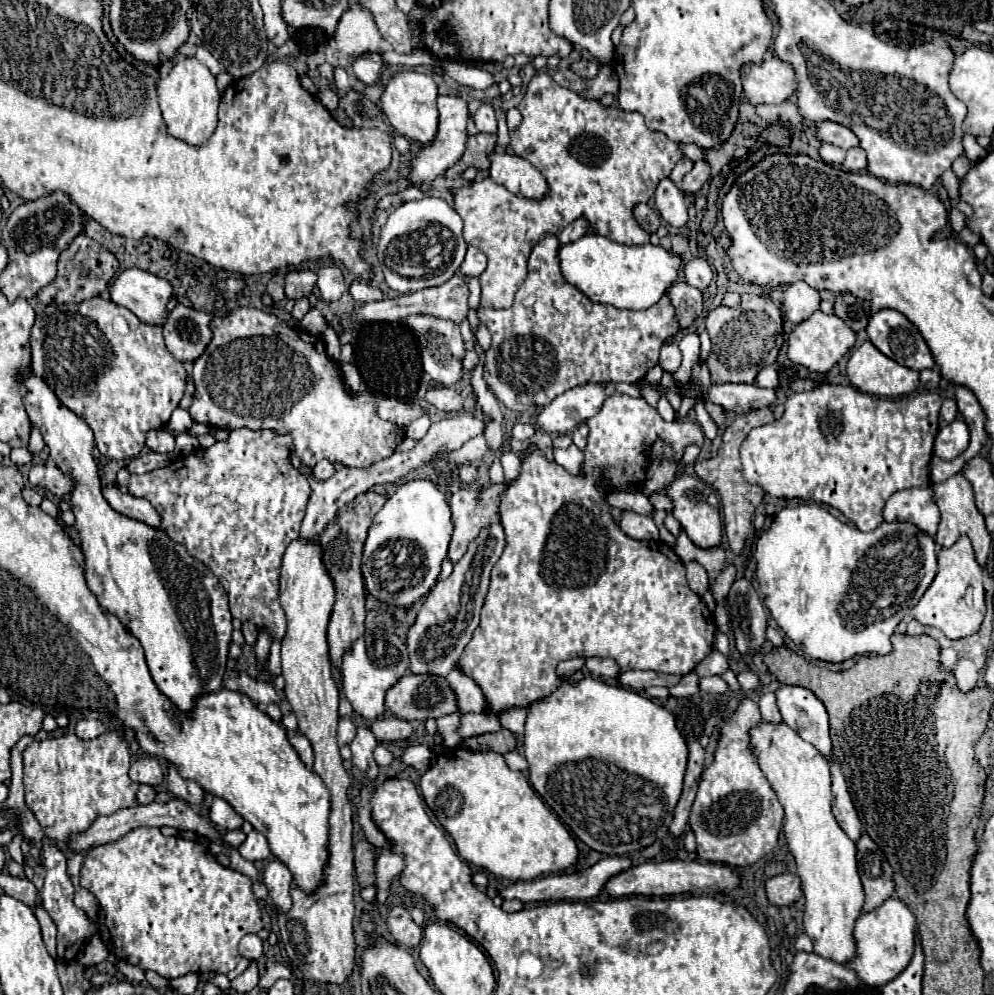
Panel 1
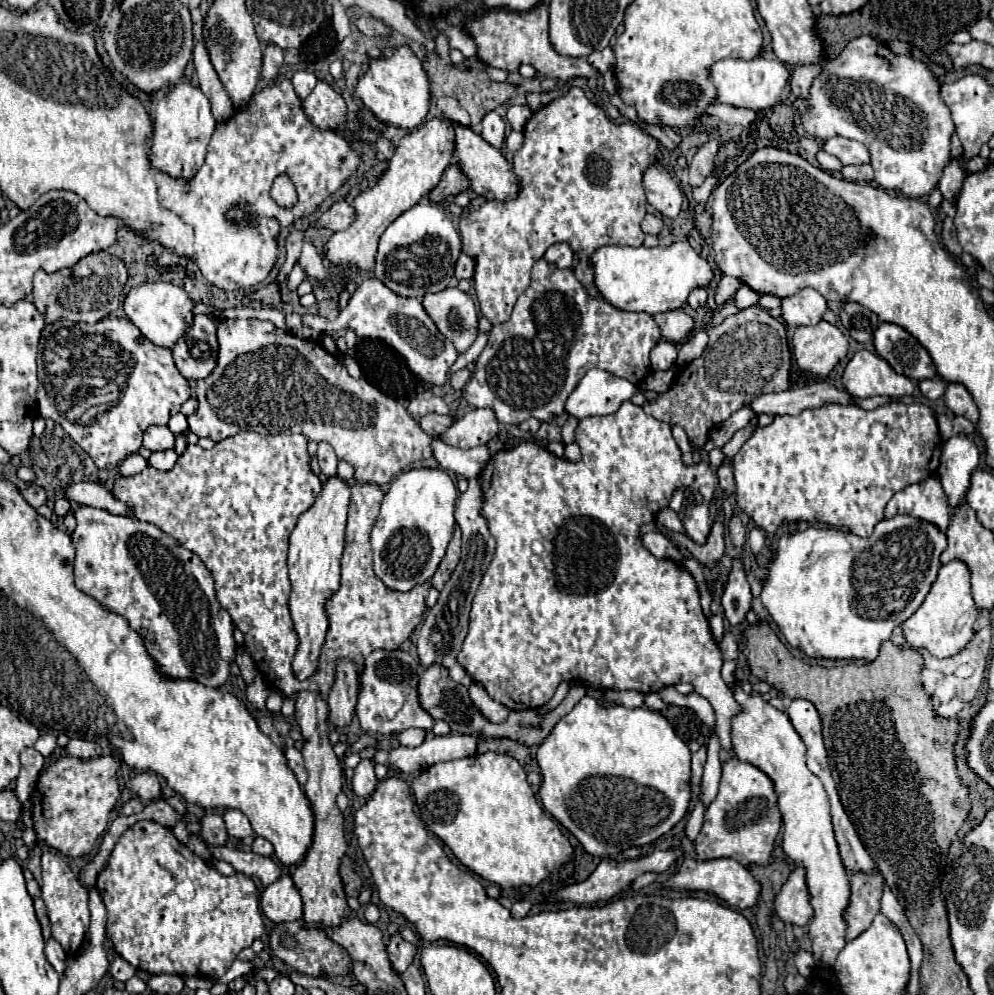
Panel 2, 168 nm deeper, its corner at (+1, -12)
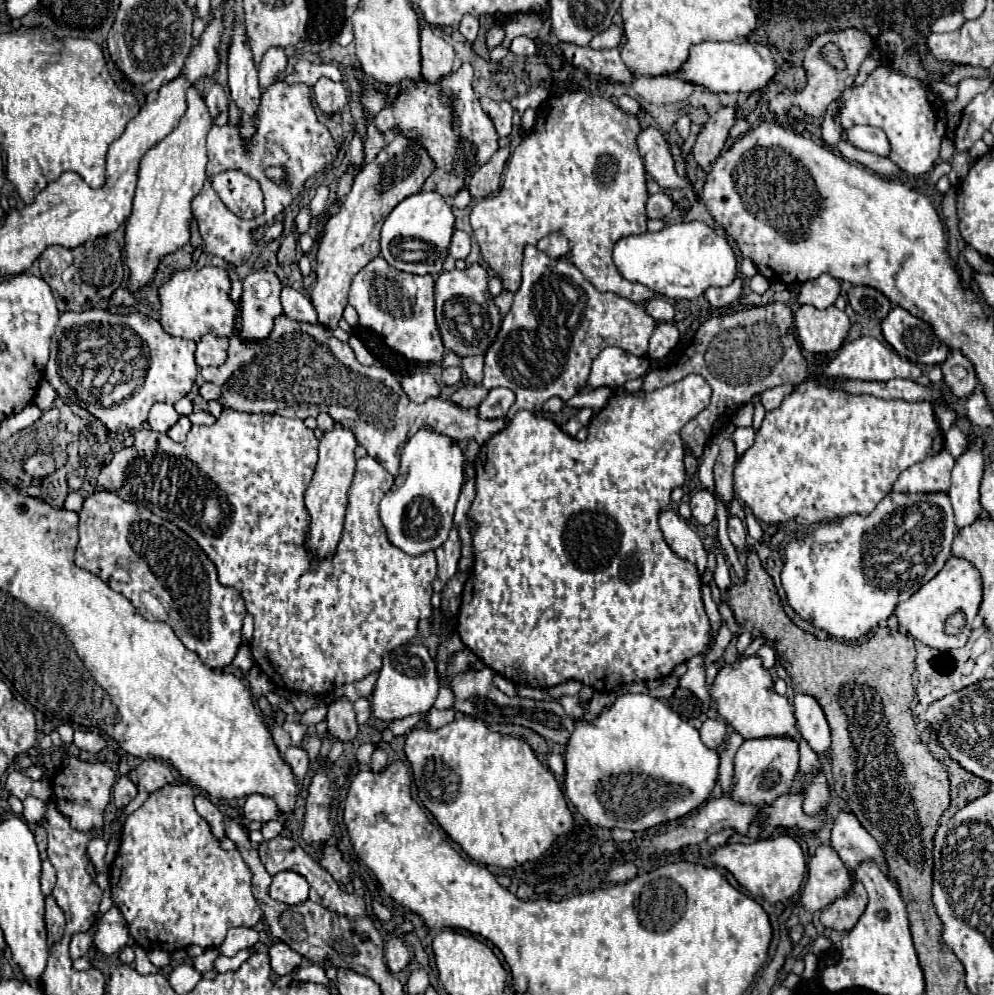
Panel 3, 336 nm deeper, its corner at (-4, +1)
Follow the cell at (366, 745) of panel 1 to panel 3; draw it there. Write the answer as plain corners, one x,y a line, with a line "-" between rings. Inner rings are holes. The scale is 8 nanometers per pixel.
377,749
377,751
373,753
373,757
371,757
369,767
371,767
373,773
381,773
381,771
387,767
387,755
385,755
385,751

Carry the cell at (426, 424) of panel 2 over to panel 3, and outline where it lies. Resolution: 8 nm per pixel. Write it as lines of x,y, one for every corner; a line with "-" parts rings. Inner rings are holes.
465,385
465,387
457,389
451,395
451,399
461,407
477,407
485,395
487,395
487,389
483,389
481,385

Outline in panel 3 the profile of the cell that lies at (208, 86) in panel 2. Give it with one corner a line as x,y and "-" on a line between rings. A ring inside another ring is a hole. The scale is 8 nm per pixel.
213,83
213,87
209,89
209,93
207,93
207,97
205,97
205,105
207,105
209,113
211,113
211,119
215,119
219,113
227,111
229,99
227,99
225,91
221,89
221,85

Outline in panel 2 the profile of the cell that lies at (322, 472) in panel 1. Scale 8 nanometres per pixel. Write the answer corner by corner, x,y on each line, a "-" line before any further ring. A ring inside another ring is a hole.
322,442
322,444
318,446
318,464
320,464
320,470
322,470
324,476
330,478
330,474
336,474
338,458
336,458
332,446
326,444
326,442

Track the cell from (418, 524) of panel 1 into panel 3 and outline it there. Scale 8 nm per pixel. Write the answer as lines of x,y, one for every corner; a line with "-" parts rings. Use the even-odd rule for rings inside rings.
433,427
419,429
405,443
399,477
381,501
381,521
393,545
409,555
419,555
435,551
445,543
453,527
453,511
463,485
463,469
465,457
461,445

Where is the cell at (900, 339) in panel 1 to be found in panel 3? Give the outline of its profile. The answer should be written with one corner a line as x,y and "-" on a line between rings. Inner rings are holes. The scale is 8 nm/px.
893,307
883,319
883,337
913,363
939,365
949,355
949,347
937,339
933,327
903,307

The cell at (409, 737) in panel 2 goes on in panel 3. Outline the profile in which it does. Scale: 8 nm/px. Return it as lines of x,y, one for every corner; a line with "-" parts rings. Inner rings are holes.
433,707
433,709
427,711
427,725
431,729
439,729
439,727
451,723
455,719
455,715
457,715
457,711
453,707
451,709
443,709
443,711
439,711
439,709

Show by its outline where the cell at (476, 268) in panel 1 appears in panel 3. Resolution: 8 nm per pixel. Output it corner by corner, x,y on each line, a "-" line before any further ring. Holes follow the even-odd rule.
455,229
455,233
451,235
451,245
449,245
449,255
453,259
465,259
471,251
471,239
465,231

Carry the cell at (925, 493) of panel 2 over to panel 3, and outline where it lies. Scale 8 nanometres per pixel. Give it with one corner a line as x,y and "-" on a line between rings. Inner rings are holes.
947,449
941,453
927,457
921,463
911,465
905,469
893,485
897,493
931,493
931,491
945,491
951,485
951,469
955,459

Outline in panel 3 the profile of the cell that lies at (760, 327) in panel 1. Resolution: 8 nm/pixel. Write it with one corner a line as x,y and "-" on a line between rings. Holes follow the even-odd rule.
769,303
733,315
707,319
697,329
693,343
673,367
655,369
643,375
643,391
651,393
663,387
663,383
675,383
689,373
703,375
713,389
709,407
681,429
683,445
699,459
705,443
713,439
719,429
729,423
727,419
731,419
741,405
749,403
755,393
763,393
783,383
799,385
805,381
807,361
803,359
793,335
791,309
783,303

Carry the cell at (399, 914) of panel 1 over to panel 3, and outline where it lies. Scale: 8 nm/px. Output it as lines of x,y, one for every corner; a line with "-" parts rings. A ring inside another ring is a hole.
391,937
387,947
385,947
385,959
387,959
387,967
391,973
399,973
407,967
411,955
407,951
407,947
403,945
403,941
399,937

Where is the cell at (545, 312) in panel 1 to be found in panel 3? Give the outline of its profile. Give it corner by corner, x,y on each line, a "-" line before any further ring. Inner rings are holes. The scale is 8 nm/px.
527,245
523,251
521,287
517,289
515,301
503,319
497,341
489,347
489,351
485,355
483,387
485,389
509,387
517,393
517,401
507,413
509,419
513,419
513,415
519,409
541,411
543,403
549,397
557,395
563,401
569,401
573,395
577,395
581,389
585,389
591,363
603,347
615,345
633,355
643,357
647,353
649,337
651,337
653,329
655,329
655,321
653,321
653,317
647,315
645,305
637,305
615,293
599,293
581,275
581,271
573,263
569,263
567,259
551,259
537,247

